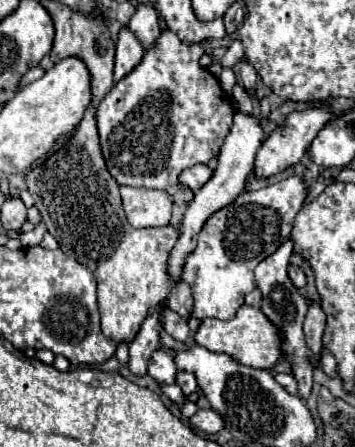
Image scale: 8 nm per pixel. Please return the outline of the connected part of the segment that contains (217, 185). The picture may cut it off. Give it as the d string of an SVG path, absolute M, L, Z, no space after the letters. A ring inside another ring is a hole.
M235 113L233 117L233 127L219 151L219 165L213 173L213 177L199 189L195 191L195 199L189 203L187 211L185 211L185 217L181 221L181 235L175 243L175 247L171 249L169 253L169 261L167 261L167 269L169 269L169 275L173 281L181 281L181 271L183 271L183 265L185 265L185 257L197 247L197 235L201 231L201 227L205 225L205 221L219 209L223 209L225 205L233 203L235 197L245 189L245 183L253 171L253 163L255 163L255 153L257 149L261 147L261 141L263 141L263 129L261 129L261 123L259 119L255 119L253 115L243 115L243 113Z

